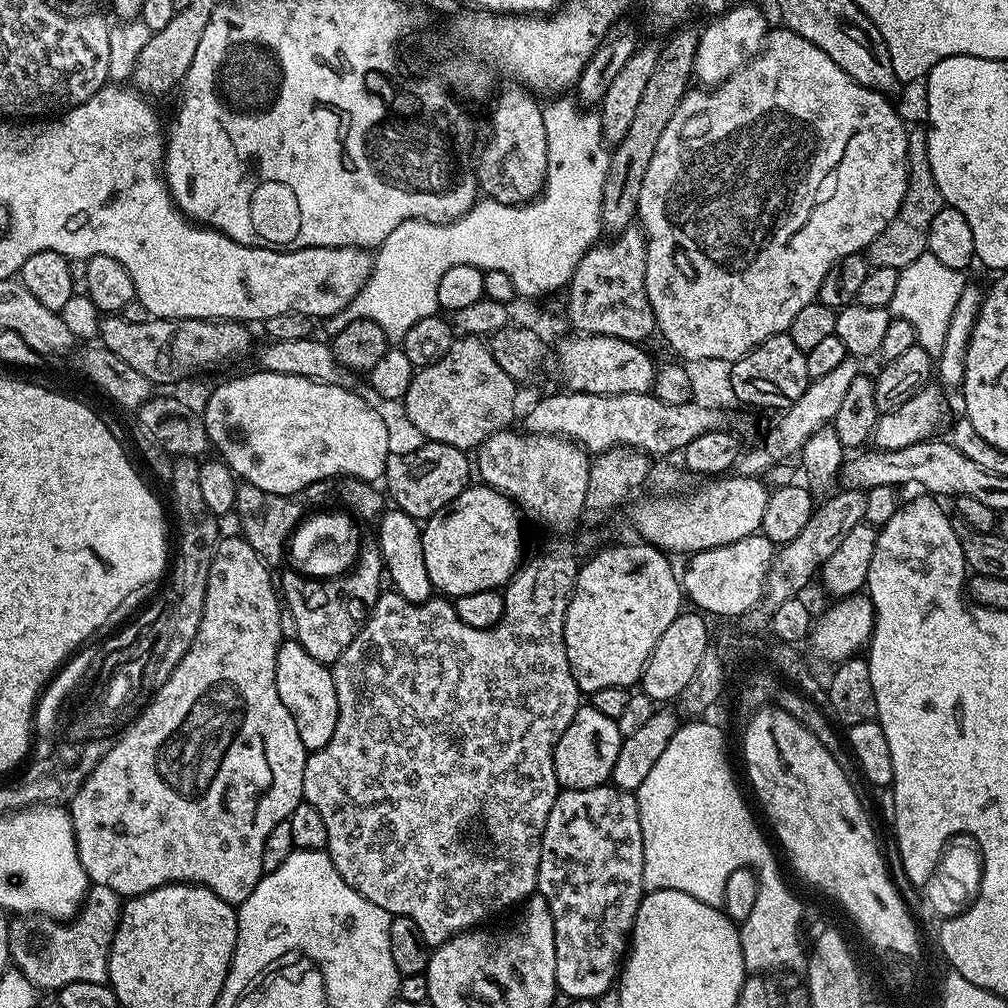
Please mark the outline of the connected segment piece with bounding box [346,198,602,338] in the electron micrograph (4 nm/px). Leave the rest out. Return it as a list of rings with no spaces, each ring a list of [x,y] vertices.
[[[484,198],[484,201],[481,199],[479,202],[474,203],[472,208],[463,216],[442,224],[432,224],[429,220],[404,220],[397,228],[390,230],[390,234],[384,240],[384,243],[379,245],[378,251],[374,256],[372,274],[360,293],[348,305],[346,309],[347,319],[373,320],[378,322],[378,326],[382,326],[382,330],[389,338],[402,338],[406,334],[408,325],[414,322],[422,322],[422,318],[430,318],[437,315],[436,287],[438,282],[442,282],[442,274],[446,274],[446,270],[450,270],[450,266],[456,266],[456,262],[465,260],[465,262],[470,262],[470,266],[482,270],[484,256],[500,256],[500,248],[502,248],[502,256],[518,256],[518,272],[569,272],[569,274],[573,275],[584,253],[601,239],[600,232],[602,233],[602,225],[600,217],[596,215],[596,200],[544,200],[544,204],[538,204],[533,199],[531,202],[503,204],[491,198]]]

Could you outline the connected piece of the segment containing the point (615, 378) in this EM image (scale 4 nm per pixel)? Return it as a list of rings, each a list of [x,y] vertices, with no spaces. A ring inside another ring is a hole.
[[[587,334],[581,335],[580,340],[572,340],[564,348],[564,376],[568,379],[567,387],[574,392],[588,392],[590,395],[624,395],[624,394],[644,394],[651,393],[656,383],[656,376],[658,373],[658,364],[643,352],[639,343],[630,340],[619,340],[618,338],[610,338],[609,336],[589,336]]]

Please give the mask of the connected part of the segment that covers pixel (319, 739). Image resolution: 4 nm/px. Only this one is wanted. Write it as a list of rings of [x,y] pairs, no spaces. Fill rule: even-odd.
[[[295,638],[285,639],[276,655],[276,685],[282,706],[290,710],[294,726],[298,726],[298,738],[309,753],[327,747],[334,738],[334,728],[338,726],[338,694],[334,690],[331,667],[306,654],[306,650]]]

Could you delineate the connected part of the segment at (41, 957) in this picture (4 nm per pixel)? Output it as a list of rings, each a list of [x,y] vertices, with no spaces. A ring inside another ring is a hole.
[[[92,884],[78,909],[82,918],[78,918],[80,924],[74,928],[74,932],[80,932],[76,936],[68,936],[66,930],[62,930],[62,922],[51,923],[50,930],[44,930],[43,917],[38,914],[13,915],[8,922],[8,954],[11,963],[40,990],[58,990],[70,982],[105,983],[108,979],[108,952],[112,948],[116,923],[120,921],[121,907],[121,897],[110,890],[110,886]],[[78,936],[86,936],[86,946],[76,942],[80,940]]]

